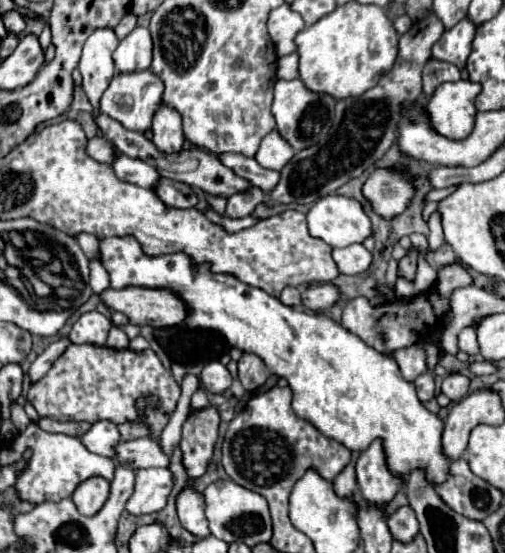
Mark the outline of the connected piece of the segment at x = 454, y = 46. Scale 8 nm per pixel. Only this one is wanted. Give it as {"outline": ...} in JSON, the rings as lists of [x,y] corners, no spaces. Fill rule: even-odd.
{"outline":[[[462,19],[456,27],[446,31],[442,39],[434,45],[434,57],[440,61],[454,63],[458,69],[466,67],[466,59],[472,51],[474,39],[474,23],[470,19]]]}

